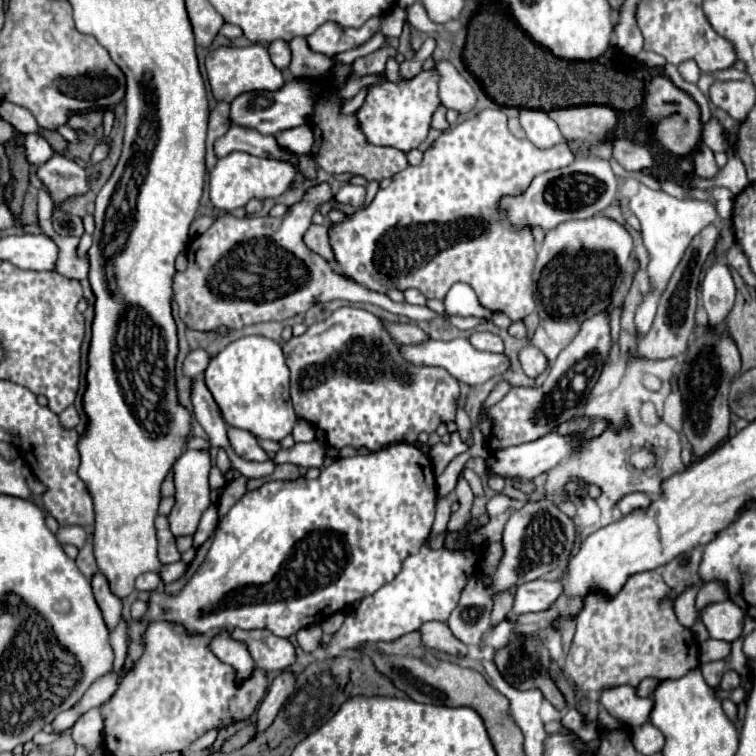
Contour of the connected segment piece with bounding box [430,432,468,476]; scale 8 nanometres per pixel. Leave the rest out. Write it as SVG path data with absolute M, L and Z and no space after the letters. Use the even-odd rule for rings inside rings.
M458 432L452 434L452 442L450 442L448 446L446 446L446 444L436 444L434 448L430 448L430 456L432 456L435 475L438 476L443 473L444 470L446 470L446 466L450 464L450 460L452 460L456 454L464 452L464 450L468 450L468 446L460 440Z

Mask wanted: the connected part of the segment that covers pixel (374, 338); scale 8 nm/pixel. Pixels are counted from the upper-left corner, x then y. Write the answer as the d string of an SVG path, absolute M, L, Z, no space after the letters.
M338 308L324 322L312 324L302 336L284 344L286 364L290 368L290 396L300 418L312 422L326 434L328 446L340 450L344 446L380 450L388 444L416 444L420 432L436 432L444 422L456 420L460 402L458 380L436 366L414 366L398 348L380 318L358 308Z

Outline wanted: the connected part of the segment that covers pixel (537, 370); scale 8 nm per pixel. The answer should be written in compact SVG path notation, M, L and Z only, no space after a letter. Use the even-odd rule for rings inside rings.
M526 344L522 350L520 350L520 364L526 372L526 376L530 378L538 378L546 366L548 366L548 358L532 344Z

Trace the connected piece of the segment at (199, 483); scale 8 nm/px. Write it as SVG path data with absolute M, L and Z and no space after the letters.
M186 450L184 456L180 456L180 460L176 460L176 464L174 464L176 494L174 494L172 512L168 514L168 524L170 524L170 532L174 534L174 538L194 536L202 512L214 504L210 498L210 488L208 488L208 472L210 472L210 454L208 452Z

